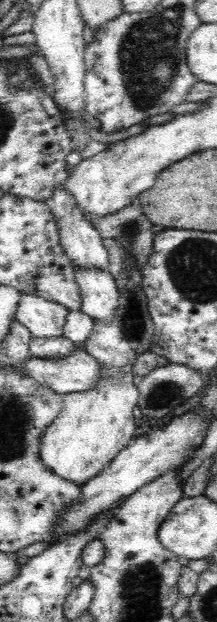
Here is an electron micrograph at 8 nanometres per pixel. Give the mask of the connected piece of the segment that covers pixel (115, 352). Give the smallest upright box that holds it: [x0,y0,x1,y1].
[40,238,154,486]

